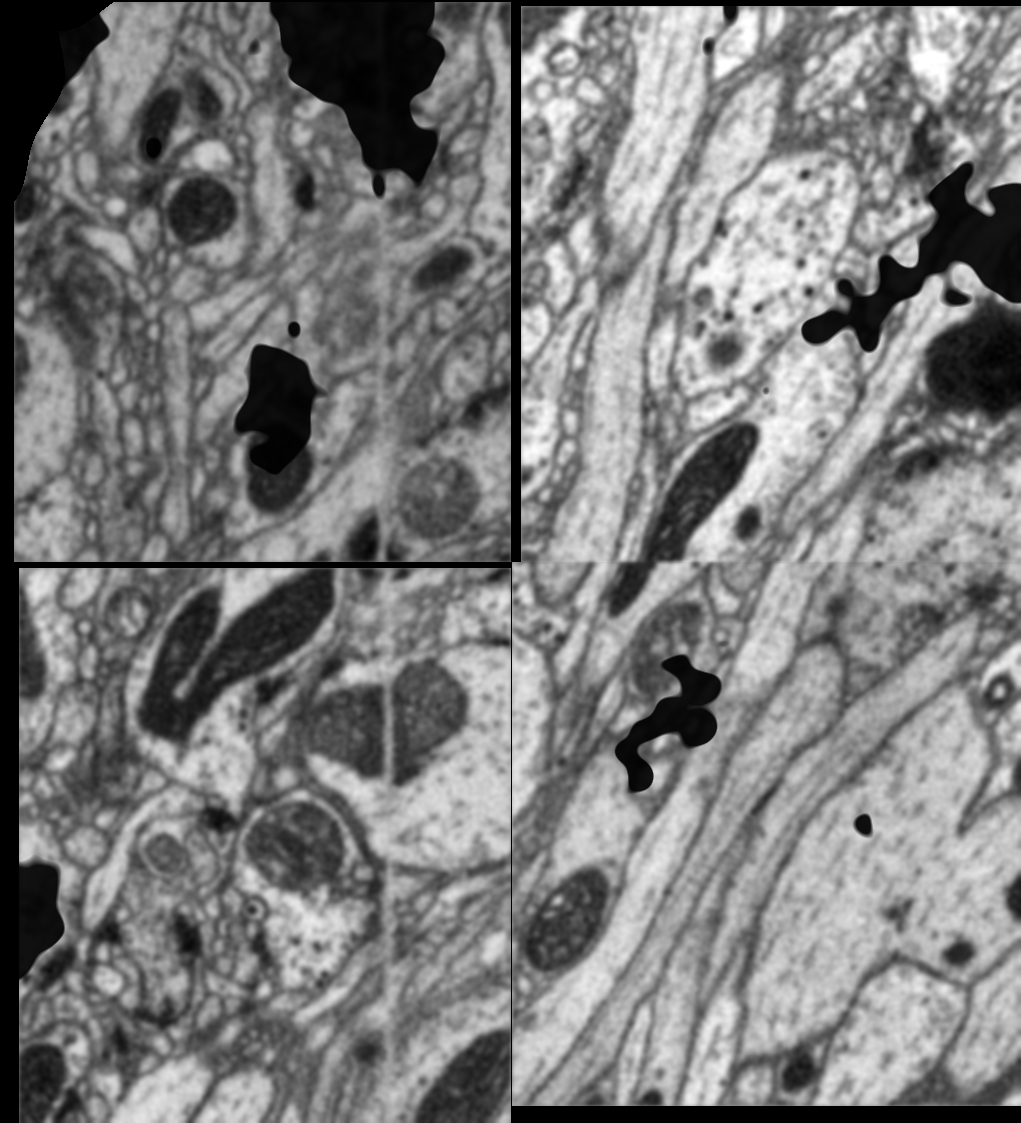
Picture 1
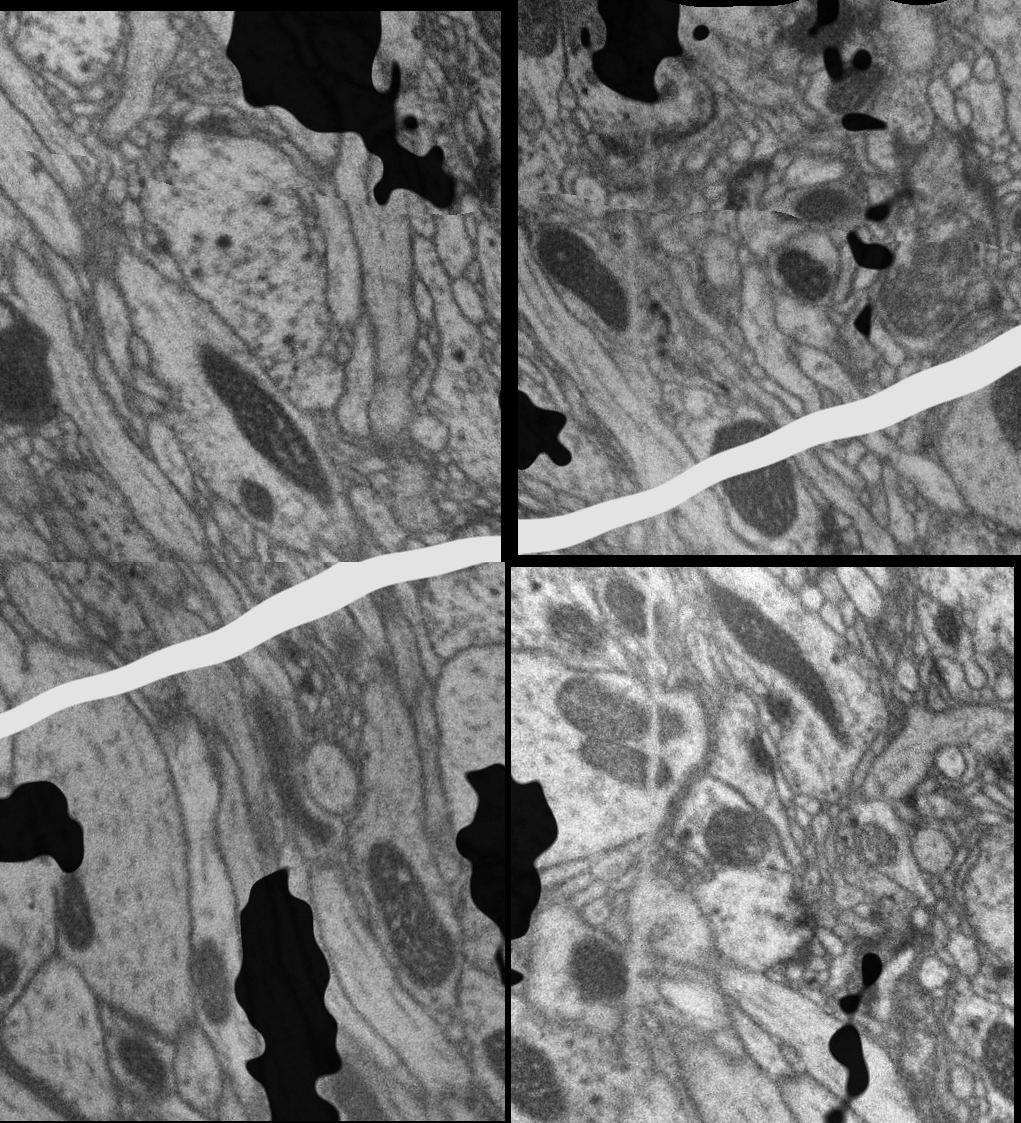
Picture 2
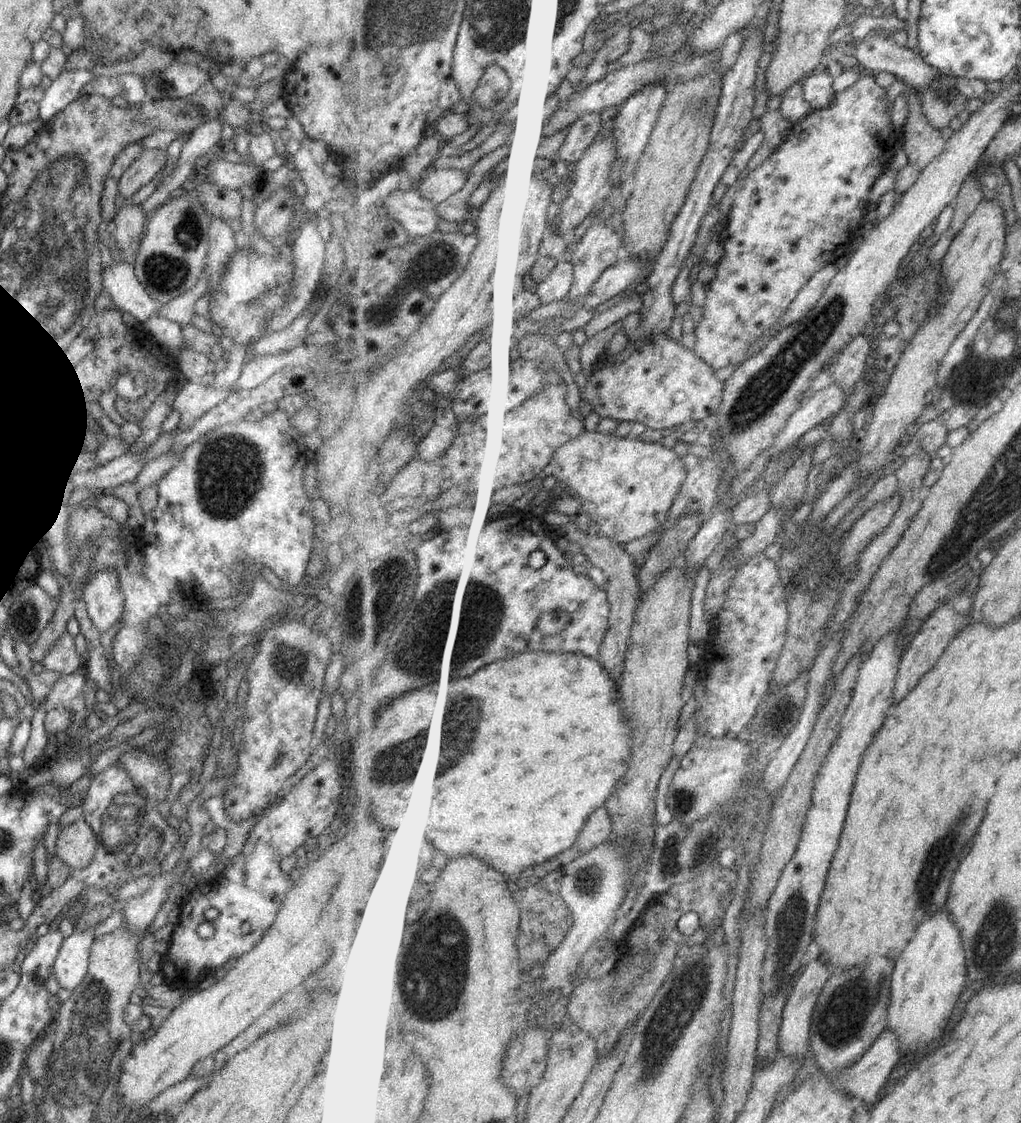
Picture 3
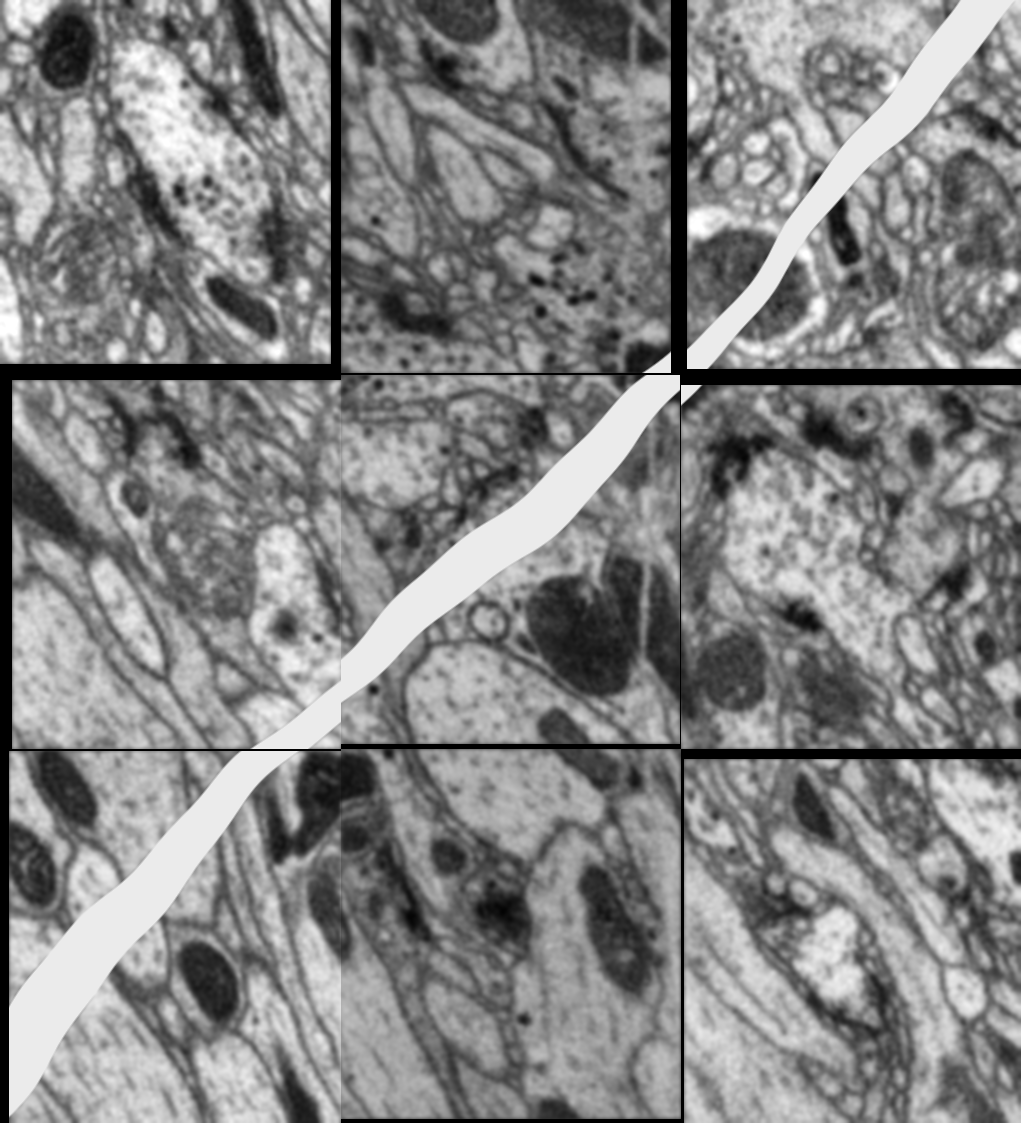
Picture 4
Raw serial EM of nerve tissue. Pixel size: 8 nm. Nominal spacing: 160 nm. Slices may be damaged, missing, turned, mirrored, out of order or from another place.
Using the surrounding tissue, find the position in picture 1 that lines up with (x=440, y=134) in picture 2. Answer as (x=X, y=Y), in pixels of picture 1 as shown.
(x=614, y=133)

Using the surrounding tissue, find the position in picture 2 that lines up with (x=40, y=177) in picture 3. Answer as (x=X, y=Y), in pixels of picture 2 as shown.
(x=974, y=182)

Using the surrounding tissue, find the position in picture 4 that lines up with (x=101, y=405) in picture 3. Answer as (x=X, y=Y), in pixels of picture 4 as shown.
(x=886, y=426)

